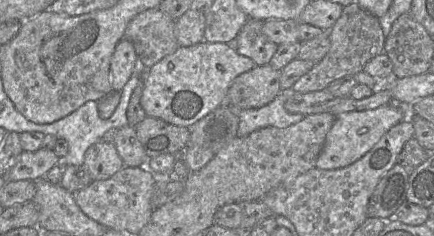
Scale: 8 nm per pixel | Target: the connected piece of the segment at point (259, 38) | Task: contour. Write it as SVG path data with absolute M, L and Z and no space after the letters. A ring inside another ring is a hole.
M249 18L233 42L239 54L251 58L258 66L267 65L278 48L263 34L263 24L262 20Z

